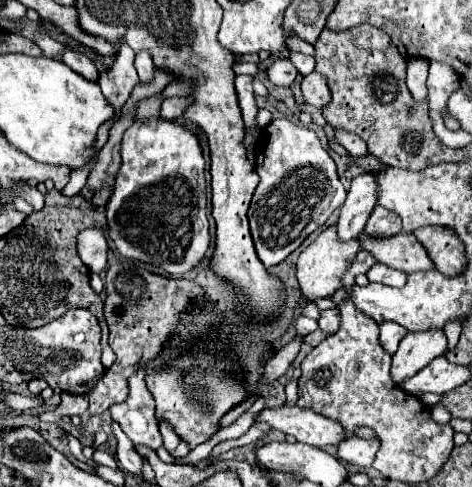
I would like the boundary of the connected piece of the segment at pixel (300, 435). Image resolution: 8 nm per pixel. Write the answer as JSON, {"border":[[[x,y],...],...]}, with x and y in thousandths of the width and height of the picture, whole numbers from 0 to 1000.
{"border":[[[595,830],[583,838],[561,838],[540,854],[540,867],[561,867],[574,879],[625,895],[633,908],[684,920],[684,916],[714,916],[731,891],[727,879],[689,858],[676,854],[663,842]]]}

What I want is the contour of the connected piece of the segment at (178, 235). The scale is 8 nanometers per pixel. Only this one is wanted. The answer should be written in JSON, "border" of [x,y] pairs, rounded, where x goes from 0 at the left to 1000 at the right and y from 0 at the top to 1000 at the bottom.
{"border":[[[350,242],[290,246],[269,263],[256,287],[256,345],[244,361],[235,407],[222,419],[231,489],[261,530],[324,542],[358,567],[388,567],[417,554],[443,513],[434,415],[434,329],[409,271]]]}

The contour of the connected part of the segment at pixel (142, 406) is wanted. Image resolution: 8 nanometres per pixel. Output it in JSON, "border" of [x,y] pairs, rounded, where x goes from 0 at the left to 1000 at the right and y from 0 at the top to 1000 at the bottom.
{"border":[[[294,752],[294,764],[286,772],[278,772],[278,780],[273,780],[269,821],[235,834],[235,854],[261,879],[261,887],[273,895],[273,903],[282,912],[303,912],[303,916],[316,916],[316,920],[341,920],[345,895],[337,887],[337,871],[333,871],[333,858],[328,858],[328,821],[324,821],[320,805],[311,801],[303,772],[307,772],[307,756]]]}

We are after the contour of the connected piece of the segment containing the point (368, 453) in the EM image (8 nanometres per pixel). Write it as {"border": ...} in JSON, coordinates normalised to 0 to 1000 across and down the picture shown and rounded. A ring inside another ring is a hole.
{"border":[[[748,895],[718,912],[714,940],[722,949],[739,949],[761,961],[786,961],[799,924],[803,924],[803,903],[769,903]]]}

